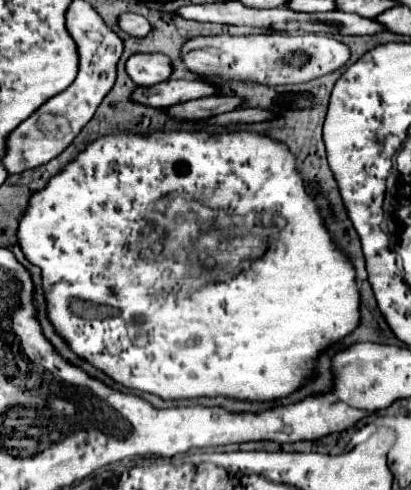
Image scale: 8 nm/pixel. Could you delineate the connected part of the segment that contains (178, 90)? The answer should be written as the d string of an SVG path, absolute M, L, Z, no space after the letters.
M165 80L153 86L139 86L131 100L143 106L151 106L151 108L165 108L171 104L181 104L193 98L203 98L203 96L211 96L217 90L203 80Z

